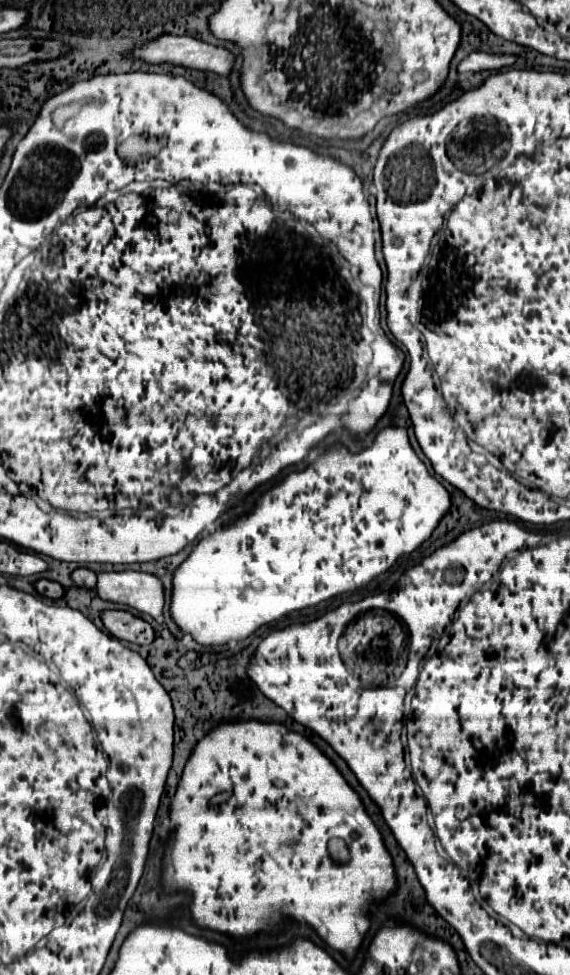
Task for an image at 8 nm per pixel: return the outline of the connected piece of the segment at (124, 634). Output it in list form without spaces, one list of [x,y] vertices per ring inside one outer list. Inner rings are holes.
[[[102,611],[100,615],[104,627],[112,633],[112,637],[136,645],[150,645],[154,639],[154,629],[144,619],[128,613],[128,611]]]

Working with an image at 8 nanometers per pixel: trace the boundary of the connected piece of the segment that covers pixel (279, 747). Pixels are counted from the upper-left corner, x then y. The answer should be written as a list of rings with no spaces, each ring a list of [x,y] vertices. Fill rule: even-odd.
[[[240,721],[240,723],[224,723],[222,727],[212,729],[212,733],[208,733],[204,739],[200,739],[200,743],[194,747],[182,779],[178,783],[178,791],[172,803],[172,811],[170,811],[170,821],[174,825],[174,833],[170,835],[168,843],[166,843],[166,857],[164,857],[164,887],[166,891],[170,889],[186,889],[194,895],[192,903],[190,903],[190,911],[194,921],[200,927],[208,927],[214,931],[222,931],[222,933],[230,933],[236,937],[248,937],[254,935],[258,931],[278,931],[284,919],[294,919],[294,921],[302,921],[308,923],[312,929],[316,929],[316,933],[334,949],[338,949],[340,953],[344,953],[348,959],[352,959],[362,943],[364,933],[370,927],[370,921],[366,917],[368,907],[374,899],[382,899],[388,893],[394,891],[396,887],[396,879],[394,879],[394,867],[392,867],[392,859],[382,843],[382,835],[376,829],[376,825],[372,823],[372,819],[368,817],[360,797],[356,795],[356,791],[352,791],[352,787],[344,781],[344,777],[338,773],[338,769],[332,765],[332,761],[318,749],[314,747],[304,735],[294,733],[290,729],[286,729],[280,723],[260,723],[260,721]],[[330,839],[342,839],[346,843],[348,849],[348,861],[336,861],[330,855],[328,849],[328,841]]]

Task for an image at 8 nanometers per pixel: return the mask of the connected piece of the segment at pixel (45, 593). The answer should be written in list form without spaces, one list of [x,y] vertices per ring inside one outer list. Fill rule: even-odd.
[[[38,579],[34,583],[36,591],[42,595],[42,597],[50,597],[50,599],[60,599],[64,595],[64,587],[56,581],[50,581],[50,579]]]

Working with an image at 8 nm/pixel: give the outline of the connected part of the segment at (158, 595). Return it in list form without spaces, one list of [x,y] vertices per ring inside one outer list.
[[[110,571],[110,573],[98,573],[96,593],[98,593],[100,599],[128,605],[132,609],[138,609],[140,613],[152,615],[154,619],[162,615],[164,589],[162,589],[160,579],[154,577],[154,575],[150,575],[150,573],[142,573],[142,571]]]

